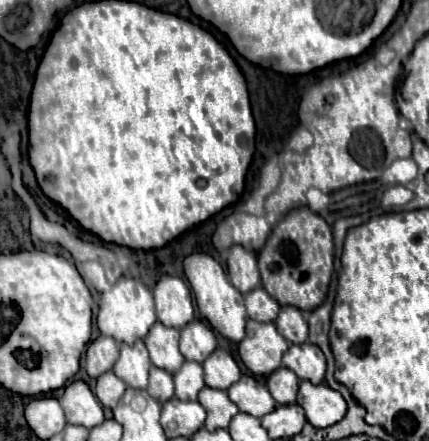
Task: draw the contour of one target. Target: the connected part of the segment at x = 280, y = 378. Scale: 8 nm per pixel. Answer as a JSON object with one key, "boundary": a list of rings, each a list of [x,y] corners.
{"boundary":[[[286,367],[276,369],[276,373],[268,375],[268,391],[280,405],[296,403],[298,393],[298,377]]]}

